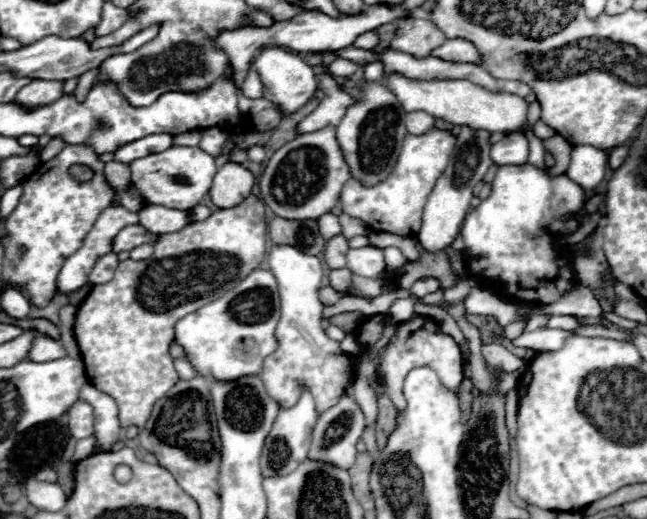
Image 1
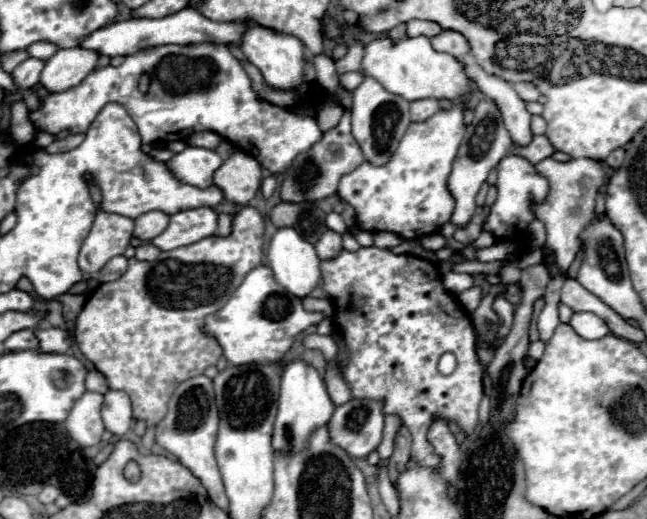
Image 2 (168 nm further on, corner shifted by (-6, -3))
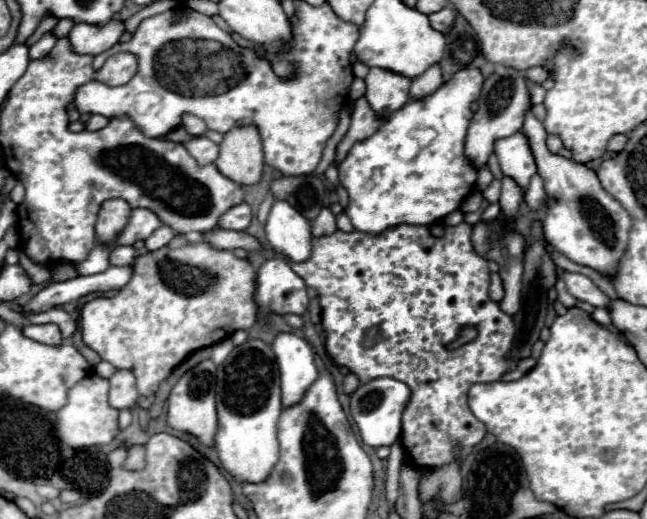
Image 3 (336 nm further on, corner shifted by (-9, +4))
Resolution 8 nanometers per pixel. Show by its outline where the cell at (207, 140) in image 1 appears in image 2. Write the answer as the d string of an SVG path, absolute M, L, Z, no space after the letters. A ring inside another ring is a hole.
M194 132L190 138L188 138L188 144L190 146L202 146L202 148L210 148L214 150L218 144L220 144L220 136L216 132Z

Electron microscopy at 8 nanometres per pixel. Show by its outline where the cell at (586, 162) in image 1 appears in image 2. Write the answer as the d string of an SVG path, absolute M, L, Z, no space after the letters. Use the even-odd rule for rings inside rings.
M546 158L536 164L536 172L544 176L550 184L550 190L542 202L532 202L530 210L538 220L544 222L546 232L548 232L548 246L556 252L556 264L558 264L558 274L550 278L550 284L546 286L544 292L544 308L538 318L538 332L540 340L548 342L554 334L554 300L560 300L560 288L564 280L568 278L568 268L574 262L578 250L580 250L580 232L588 226L594 214L594 198L598 188L604 184L604 170L600 162L580 158L580 160L570 160L570 162L556 162L552 158Z

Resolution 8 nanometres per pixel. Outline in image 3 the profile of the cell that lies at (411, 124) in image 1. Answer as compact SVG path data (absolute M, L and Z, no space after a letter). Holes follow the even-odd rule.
M433 65L433 69L427 69L421 77L417 77L417 81L411 81L411 99L423 99L431 93L435 93L439 87L443 85L441 79L441 67Z

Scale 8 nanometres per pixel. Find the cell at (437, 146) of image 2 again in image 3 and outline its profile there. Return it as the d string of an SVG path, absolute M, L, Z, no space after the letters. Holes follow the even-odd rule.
M461 69L457 71L447 83L437 89L437 93L421 99L421 101L409 101L405 109L393 113L387 123L379 127L377 133L373 133L367 141L353 145L349 155L339 163L339 179L341 185L349 193L349 207L347 215L357 231L377 235L389 227L397 225L433 225L459 209L459 205L465 201L465 197L473 191L477 171L469 167L465 155L463 155L463 143L465 133L469 127L469 119L473 115L471 103L479 99L483 87L483 75L479 69ZM419 129L431 129L433 139L419 149Z

